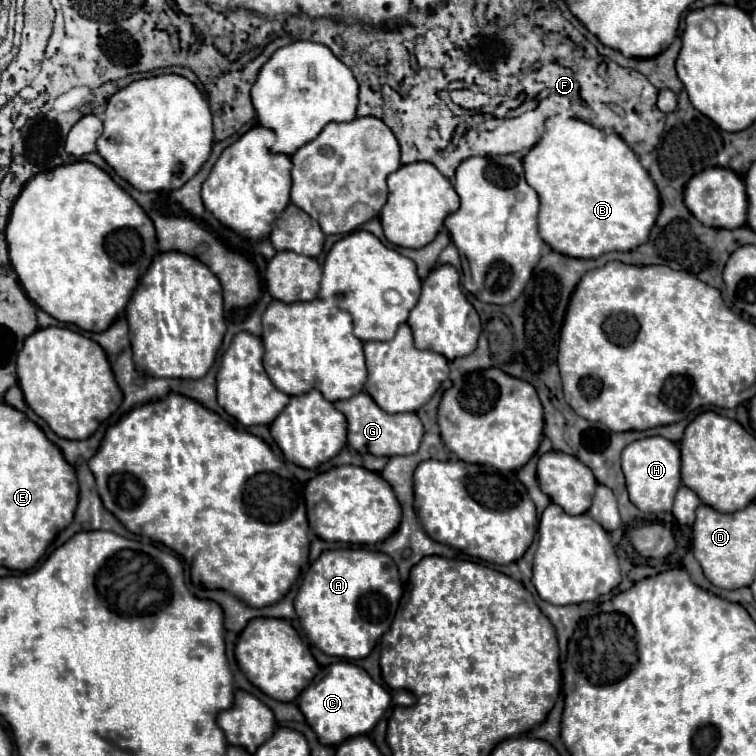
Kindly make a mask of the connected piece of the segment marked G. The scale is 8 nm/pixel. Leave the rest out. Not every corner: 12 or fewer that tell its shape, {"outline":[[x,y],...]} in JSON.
{"outline":[[367,395],[337,401],[347,443],[375,457],[411,455],[423,439],[415,413],[389,415]]}

